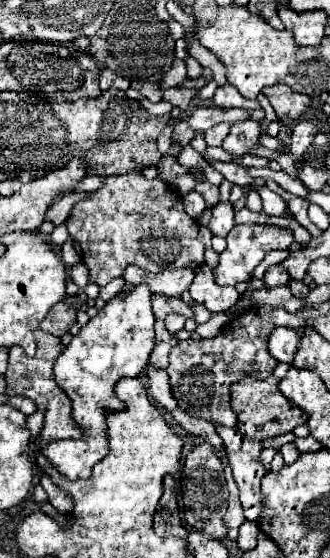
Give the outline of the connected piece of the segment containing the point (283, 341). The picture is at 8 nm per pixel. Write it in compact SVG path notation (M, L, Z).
M278 327L270 333L268 341L268 351L276 361L286 361L292 363L292 355L296 349L296 329L288 327Z

